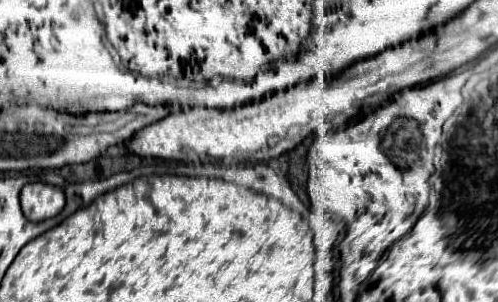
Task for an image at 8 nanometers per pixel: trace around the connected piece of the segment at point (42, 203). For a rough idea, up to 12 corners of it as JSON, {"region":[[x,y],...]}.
{"region":[[27,184],[21,208],[31,222],[65,208],[65,192],[51,184]]}

